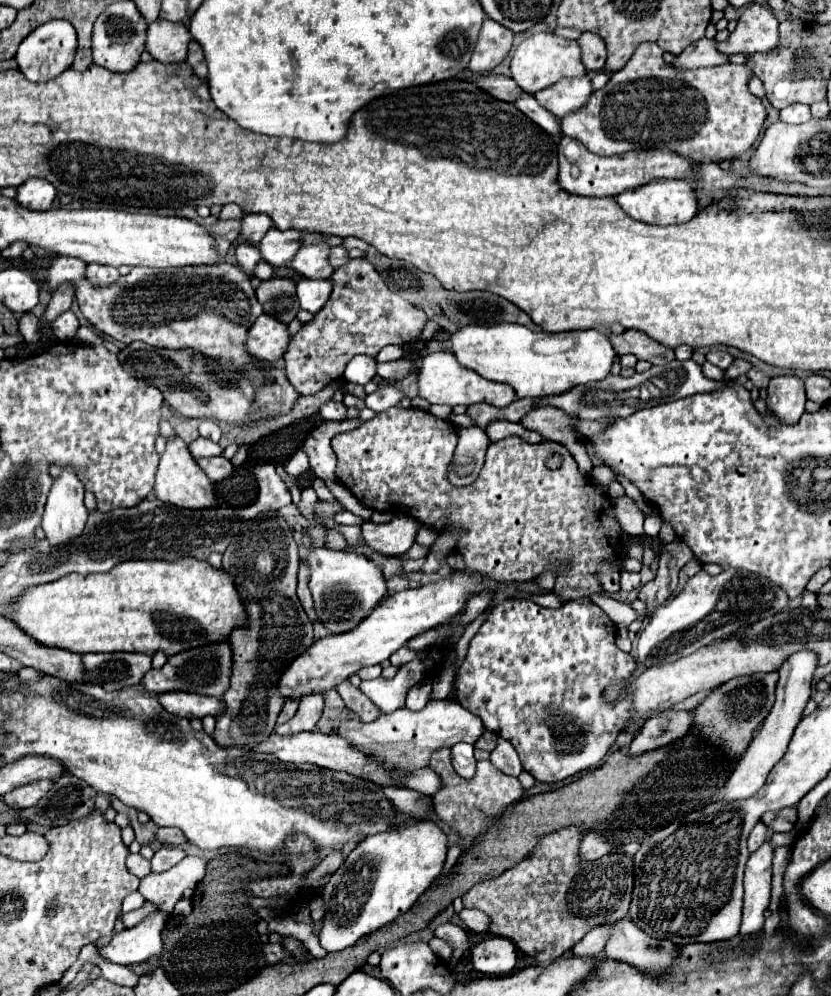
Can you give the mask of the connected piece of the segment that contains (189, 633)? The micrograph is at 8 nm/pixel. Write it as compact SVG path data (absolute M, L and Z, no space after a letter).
M182 557L172 563L168 561L124 561L108 573L78 575L70 573L58 581L28 587L20 597L14 599L18 611L12 611L8 619L20 625L24 633L34 637L38 643L48 647L60 647L84 653L166 653L168 657L194 649L208 643L218 643L230 637L230 633L244 623L244 603L236 595L232 577L224 569L216 571L208 561Z

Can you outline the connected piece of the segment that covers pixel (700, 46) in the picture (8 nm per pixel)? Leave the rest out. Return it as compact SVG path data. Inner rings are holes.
M700 39L692 43L688 49L684 49L672 63L678 71L688 71L688 69L698 69L698 67L714 67L726 63L728 57L716 51L714 39Z

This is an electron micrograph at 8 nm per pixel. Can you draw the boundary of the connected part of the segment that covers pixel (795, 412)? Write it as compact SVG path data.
M780 375L772 377L768 385L768 397L766 397L768 409L782 419L784 423L796 423L804 413L806 403L806 391L804 391L804 379L794 375Z

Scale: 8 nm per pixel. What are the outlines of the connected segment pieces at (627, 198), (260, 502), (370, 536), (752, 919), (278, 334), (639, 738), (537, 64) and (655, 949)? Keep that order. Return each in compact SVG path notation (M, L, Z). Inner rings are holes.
M654 181L648 185L636 187L632 191L622 191L620 195L616 195L616 201L630 217L652 225L684 223L698 213L696 195L692 195L692 187L688 181Z
M256 463L252 473L258 481L258 499L256 499L256 503L252 503L250 507L246 507L238 513L240 521L252 521L252 519L256 519L256 515L260 515L264 511L276 511L276 509L292 503L292 497L290 497L286 485L282 483L282 479L276 475L272 463Z
M398 515L388 523L364 523L362 535L366 547L382 555L404 555L416 541L420 523L410 515Z
M770 841L750 855L744 875L744 915L742 915L742 935L760 931L764 925L764 911L770 903L770 879L772 879L772 857L774 847Z
M264 313L250 327L248 339L246 339L248 351L254 357L258 357L262 361L270 361L270 363L274 363L276 359L280 359L286 353L288 343L290 343L288 325L280 323L278 319L272 319L270 315L264 315Z
M662 711L658 717L646 719L630 745L628 755L640 755L682 739L690 723L692 715L688 711Z
M536 33L536 35L530 35L528 39L524 39L514 49L510 71L512 71L512 79L518 83L518 87L532 95L546 87L552 87L560 79L566 79L566 77L572 79L572 77L580 77L580 75L588 73L580 59L580 45L576 41L558 37L554 33Z
M628 919L610 923L610 929L604 945L604 955L610 959L626 961L642 971L652 971L654 975L662 975L676 959L676 945L672 941L658 941Z

